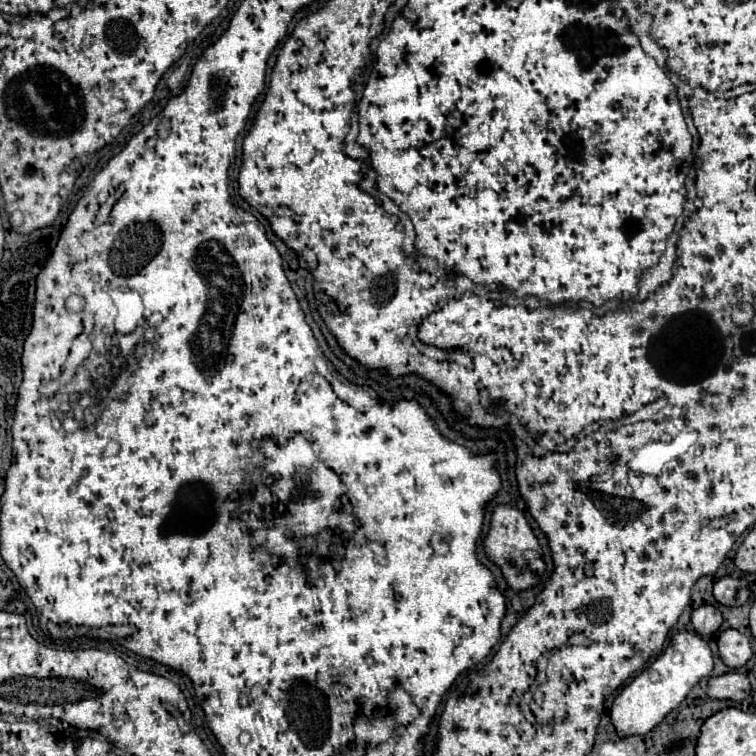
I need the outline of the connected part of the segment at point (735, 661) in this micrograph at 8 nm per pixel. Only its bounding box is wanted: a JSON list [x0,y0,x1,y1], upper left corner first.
[717,629,753,669]

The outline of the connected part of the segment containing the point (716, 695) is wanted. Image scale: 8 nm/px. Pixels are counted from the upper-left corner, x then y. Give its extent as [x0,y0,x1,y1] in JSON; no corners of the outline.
[707,673,751,701]

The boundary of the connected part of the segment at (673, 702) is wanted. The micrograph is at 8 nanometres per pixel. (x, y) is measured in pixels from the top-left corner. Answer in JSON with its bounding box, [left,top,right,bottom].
[611,631,713,737]

